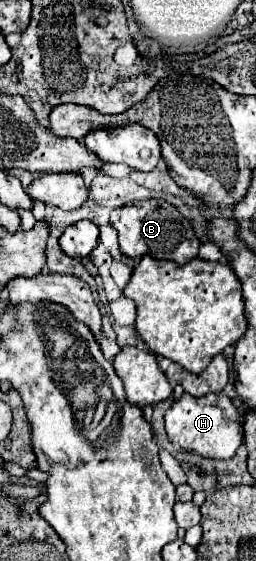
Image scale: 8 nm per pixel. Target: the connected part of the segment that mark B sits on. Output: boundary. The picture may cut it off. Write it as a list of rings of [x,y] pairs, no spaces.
[[[143,200],[137,204],[121,206],[111,212],[111,226],[119,232],[119,246],[121,252],[129,258],[141,258],[145,254],[161,260],[171,260],[177,266],[185,264],[187,260],[197,258],[199,252],[199,238],[193,232],[189,220],[185,220],[177,208],[167,204],[165,200]]]

